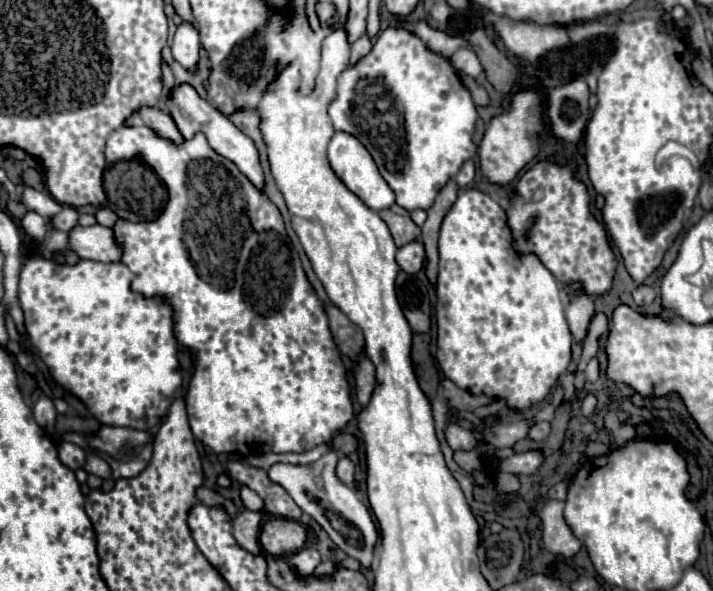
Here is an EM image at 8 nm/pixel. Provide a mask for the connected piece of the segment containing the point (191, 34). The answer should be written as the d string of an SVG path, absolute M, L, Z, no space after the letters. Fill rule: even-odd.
M181 22L177 26L177 32L175 32L175 38L173 38L171 50L173 50L173 58L181 66L185 66L187 70L195 70L195 64L199 60L201 44L199 44L197 28L191 22Z

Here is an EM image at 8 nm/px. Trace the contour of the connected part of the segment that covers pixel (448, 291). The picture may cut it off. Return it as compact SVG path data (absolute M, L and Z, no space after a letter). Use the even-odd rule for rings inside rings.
M463 190L459 194L459 198L455 200L455 204L451 206L451 210L447 212L447 216L443 218L441 224L441 232L439 232L439 280L437 280L437 304L435 304L435 320L437 320L437 362L443 370L443 374L455 382L461 390L467 390L471 394L485 394L485 396L493 396L499 400L505 400L505 404L511 410L519 410L519 412L527 412L531 410L535 404L543 402L545 396L549 394L551 386L557 382L559 374L563 374L571 362L571 332L569 326L565 322L563 316L563 304L561 304L561 296L559 296L559 284L555 282L553 274L533 256L533 254L525 254L519 256L517 252L513 252L511 248L511 230L507 228L505 222L505 210L493 202L487 194L479 192L479 190Z

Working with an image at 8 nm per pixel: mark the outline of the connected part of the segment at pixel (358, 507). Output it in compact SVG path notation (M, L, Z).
M329 450L325 456L321 456L317 462L311 466L291 466L291 464L273 464L269 468L269 478L277 484L281 484L289 496L295 500L295 504L315 518L323 530L331 536L337 548L341 548L347 556L359 560L363 568L373 568L373 558L375 558L375 544L379 540L379 532L375 528L375 522L371 520L369 510L359 502L355 492L347 488L337 476L335 476L335 466L337 466L339 452Z

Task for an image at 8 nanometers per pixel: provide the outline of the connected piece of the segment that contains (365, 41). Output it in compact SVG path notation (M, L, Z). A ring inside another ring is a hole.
M367 34L361 36L361 38L351 46L351 60L349 60L349 66L355 66L359 58L363 58L365 54L369 54L371 46L373 46L373 44L371 44L371 40L367 38Z

